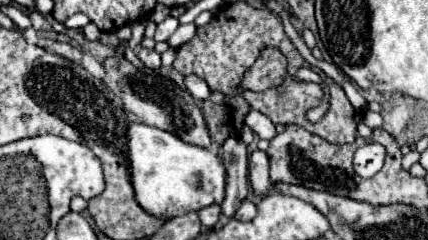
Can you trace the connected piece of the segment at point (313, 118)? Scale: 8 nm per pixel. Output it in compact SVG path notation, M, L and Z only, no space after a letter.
M325 91L325 97L323 97L321 105L319 105L317 109L311 109L311 111L307 113L307 119L309 119L311 123L317 123L317 121L321 121L321 119L323 119L323 115L329 111L329 101L331 101L331 97L329 97L329 91Z

